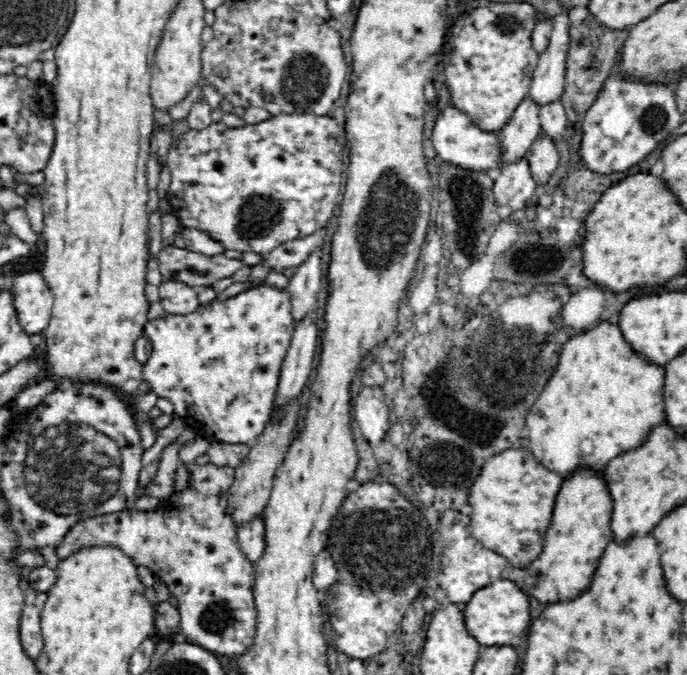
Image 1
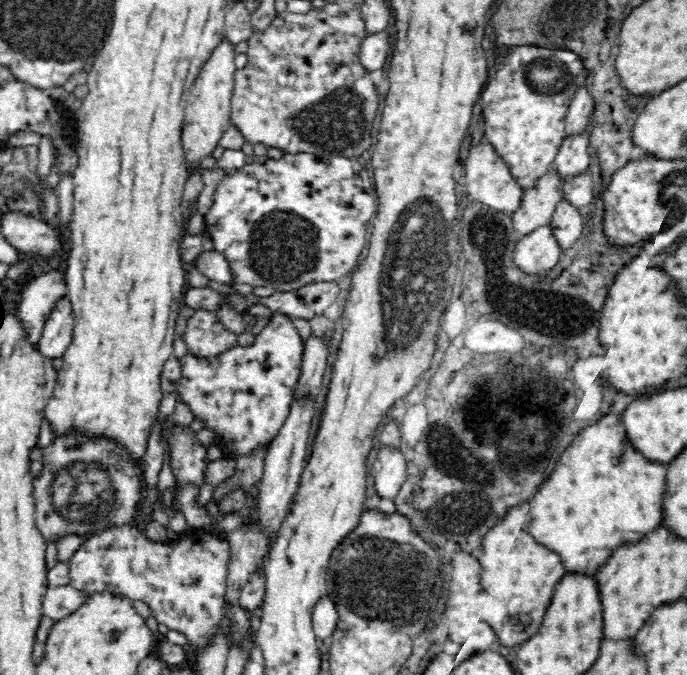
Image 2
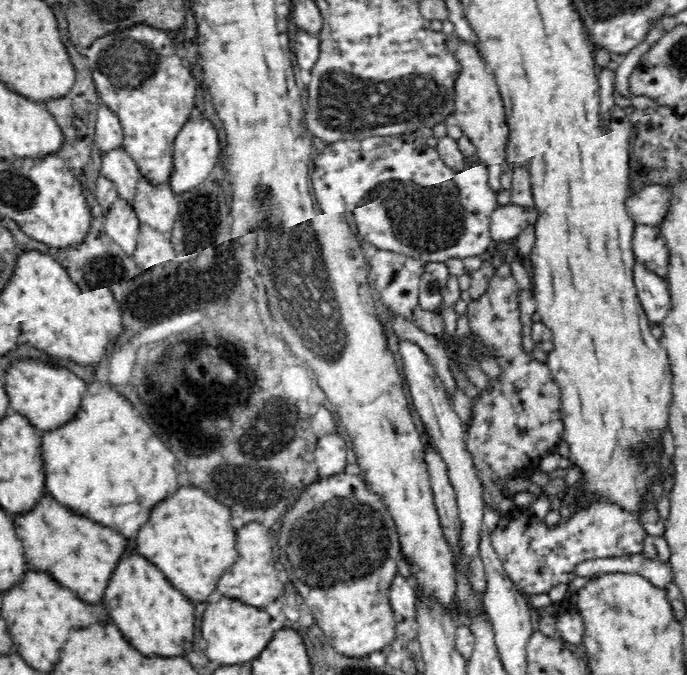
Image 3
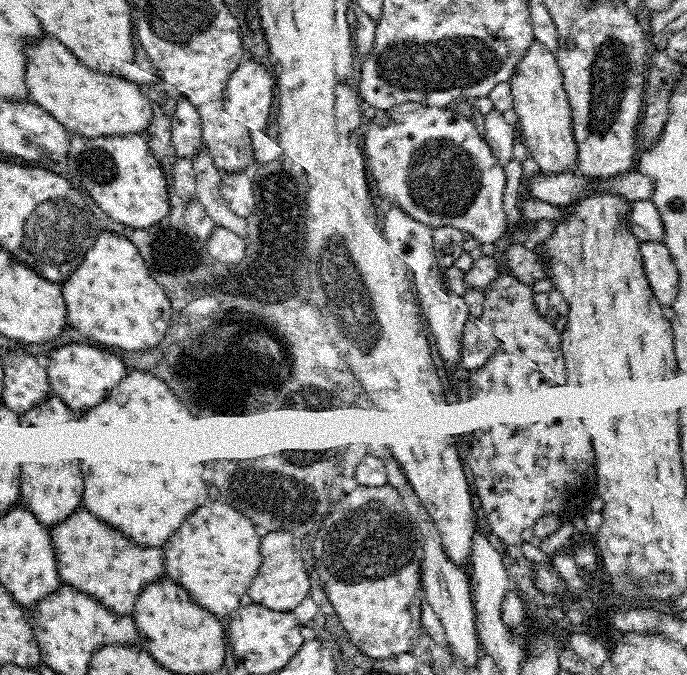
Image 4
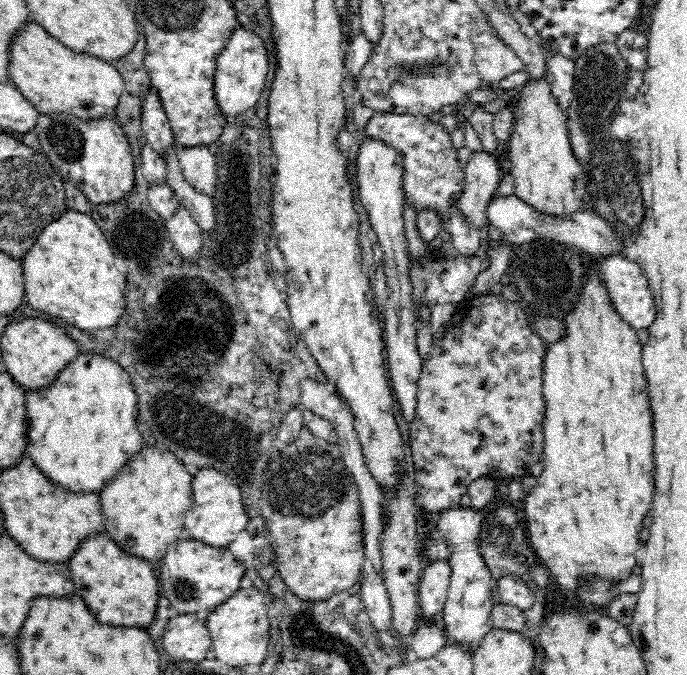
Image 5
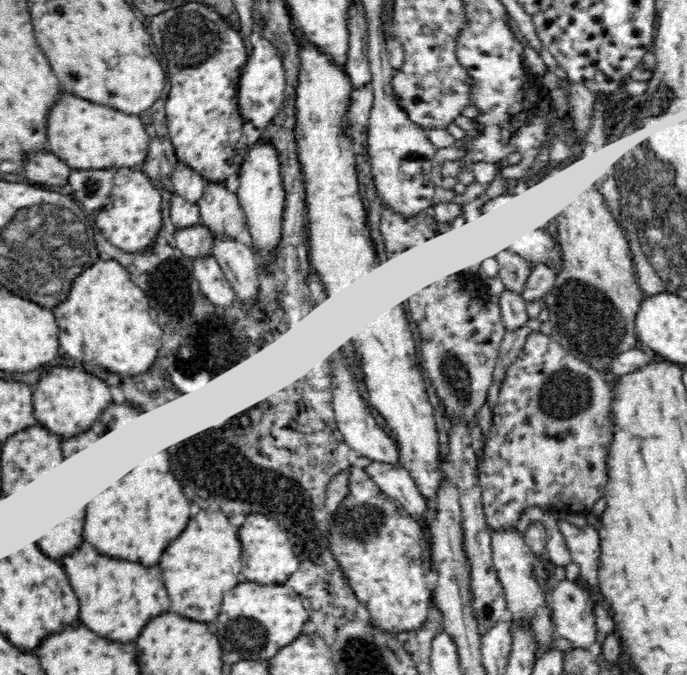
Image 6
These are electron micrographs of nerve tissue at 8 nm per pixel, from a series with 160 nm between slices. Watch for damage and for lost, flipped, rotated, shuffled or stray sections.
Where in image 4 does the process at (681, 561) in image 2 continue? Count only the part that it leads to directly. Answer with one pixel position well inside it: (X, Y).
(100, 562)

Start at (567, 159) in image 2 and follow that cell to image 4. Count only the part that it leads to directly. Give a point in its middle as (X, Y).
(208, 178)

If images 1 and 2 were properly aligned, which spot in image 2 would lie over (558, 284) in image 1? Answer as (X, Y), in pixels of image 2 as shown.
(579, 333)

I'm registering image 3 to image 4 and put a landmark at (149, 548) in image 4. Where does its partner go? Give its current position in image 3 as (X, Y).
(119, 548)

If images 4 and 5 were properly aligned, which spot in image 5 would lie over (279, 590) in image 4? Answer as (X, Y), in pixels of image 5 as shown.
(214, 529)

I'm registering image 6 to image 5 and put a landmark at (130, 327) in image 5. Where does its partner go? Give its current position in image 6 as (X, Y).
(159, 350)

